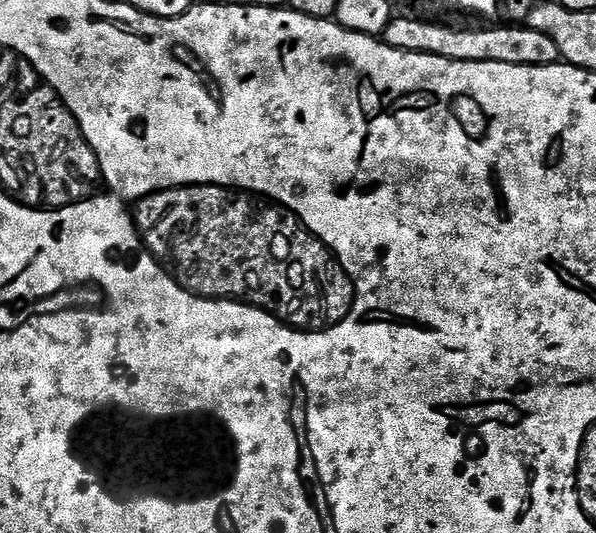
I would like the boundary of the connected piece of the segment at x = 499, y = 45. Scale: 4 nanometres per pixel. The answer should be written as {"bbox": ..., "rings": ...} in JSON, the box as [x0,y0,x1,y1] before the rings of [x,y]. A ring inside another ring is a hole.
{"bbox":[381,16,559,65],"rings":[[[391,16],[388,27],[382,32],[381,40],[388,47],[405,53],[427,53],[440,55],[453,61],[491,61],[492,63],[512,63],[513,65],[559,64],[558,48],[548,35],[532,31],[525,24],[498,25],[495,29],[453,29],[450,25],[437,25],[434,21],[421,21],[418,17]]]}

